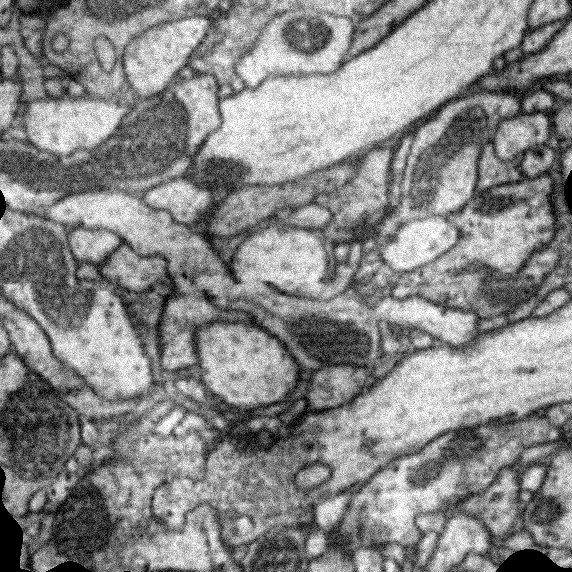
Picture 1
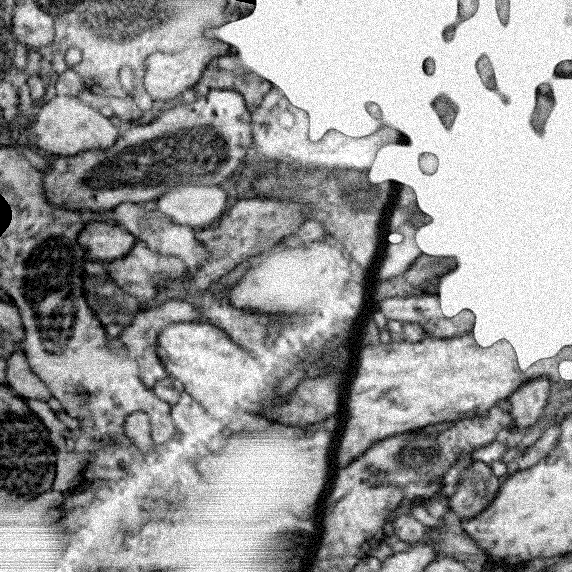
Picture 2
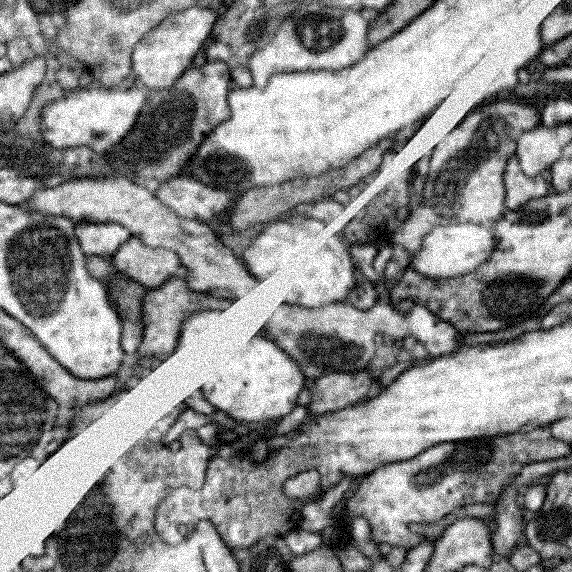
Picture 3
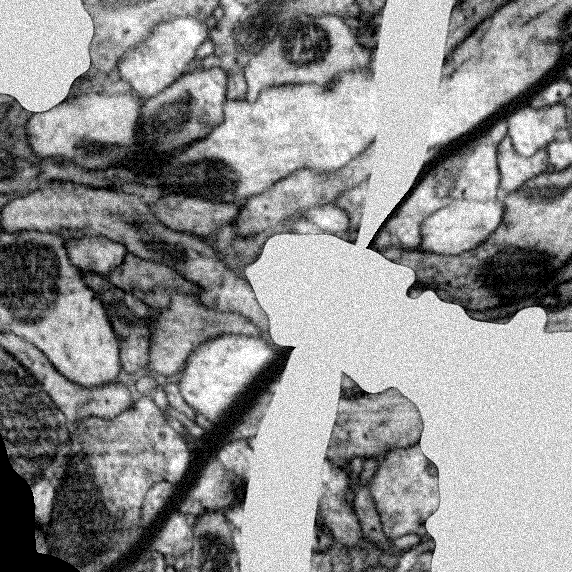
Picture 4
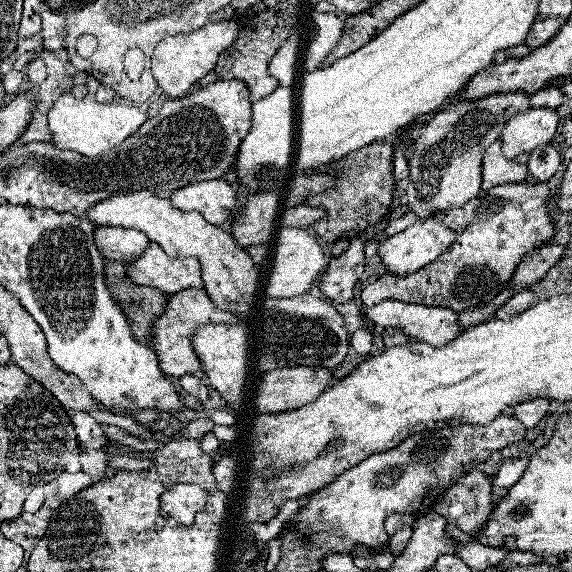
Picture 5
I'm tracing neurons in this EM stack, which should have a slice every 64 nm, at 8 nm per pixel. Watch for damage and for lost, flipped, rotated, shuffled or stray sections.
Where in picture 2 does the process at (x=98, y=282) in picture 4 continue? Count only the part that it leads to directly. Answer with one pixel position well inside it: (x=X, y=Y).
(x=115, y=310)

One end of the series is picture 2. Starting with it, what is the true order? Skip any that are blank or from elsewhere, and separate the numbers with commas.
2, 5, 1, 3, 4

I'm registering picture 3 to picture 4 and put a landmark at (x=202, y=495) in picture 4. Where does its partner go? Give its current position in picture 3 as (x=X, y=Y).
(x=260, y=527)

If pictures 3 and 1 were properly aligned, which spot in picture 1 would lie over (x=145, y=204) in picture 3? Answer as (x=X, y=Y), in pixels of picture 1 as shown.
(x=137, y=211)

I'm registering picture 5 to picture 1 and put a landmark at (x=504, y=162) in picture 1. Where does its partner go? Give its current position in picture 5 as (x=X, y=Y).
(x=509, y=161)

